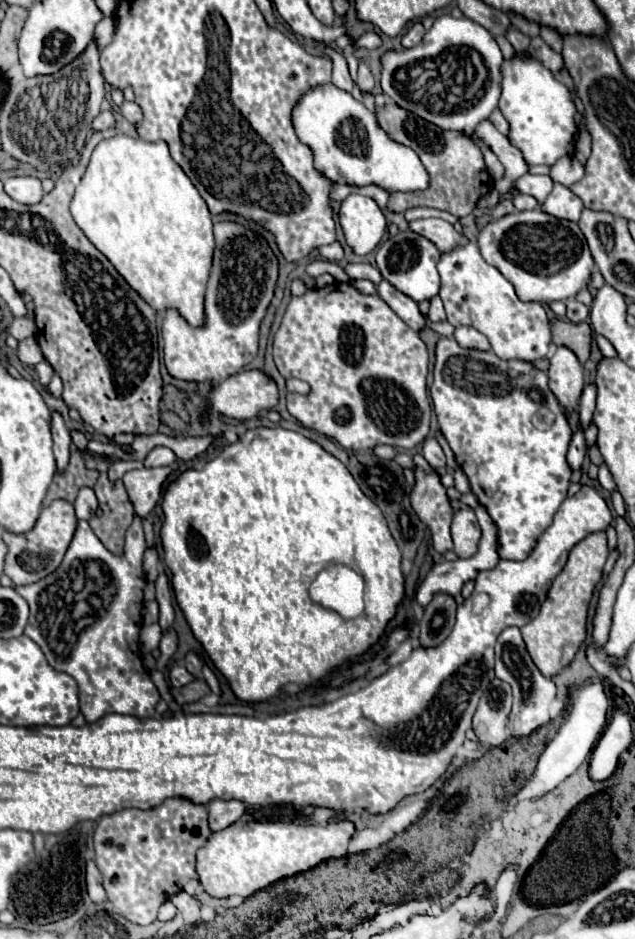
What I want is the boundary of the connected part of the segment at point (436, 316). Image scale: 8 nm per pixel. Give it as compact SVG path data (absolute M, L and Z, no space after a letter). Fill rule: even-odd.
M433 297L433 299L431 299L429 319L431 319L431 321L447 321L447 315L445 315L445 307L443 307L443 301L441 301L439 297Z

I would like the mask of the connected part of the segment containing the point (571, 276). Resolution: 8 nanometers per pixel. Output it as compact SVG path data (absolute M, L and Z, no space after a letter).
M541 209L515 211L497 221L491 221L479 231L477 243L485 261L497 267L501 275L513 283L519 299L523 301L549 303L575 297L589 285L595 267L579 225L555 219Z

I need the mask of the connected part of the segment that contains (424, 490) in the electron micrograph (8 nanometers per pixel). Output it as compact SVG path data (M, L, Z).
M421 453L413 455L415 485L411 491L411 507L417 517L429 527L435 551L453 549L449 525L453 519L453 507L447 497L447 489L441 483L441 475L427 463Z

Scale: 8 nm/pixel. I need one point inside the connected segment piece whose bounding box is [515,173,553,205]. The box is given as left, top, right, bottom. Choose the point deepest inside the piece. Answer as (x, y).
(539, 186)

